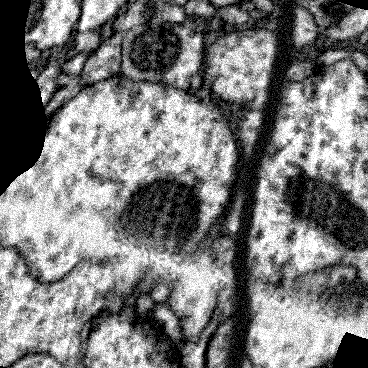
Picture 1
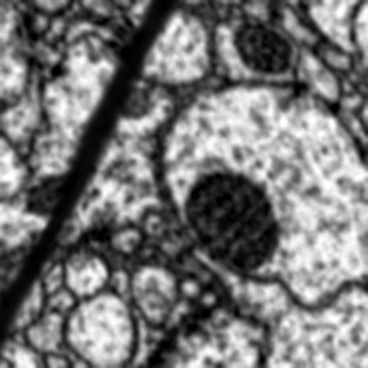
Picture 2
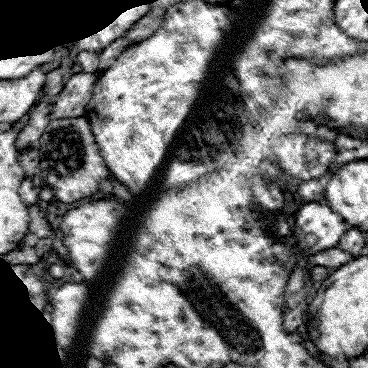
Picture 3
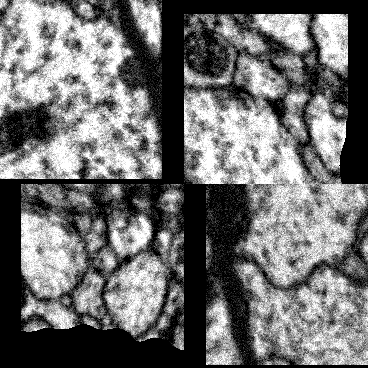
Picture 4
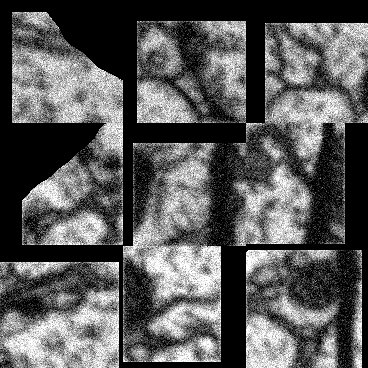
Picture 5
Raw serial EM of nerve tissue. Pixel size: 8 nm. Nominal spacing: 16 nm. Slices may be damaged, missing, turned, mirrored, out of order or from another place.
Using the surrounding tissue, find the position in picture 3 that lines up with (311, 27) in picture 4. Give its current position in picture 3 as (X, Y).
(19, 76)

